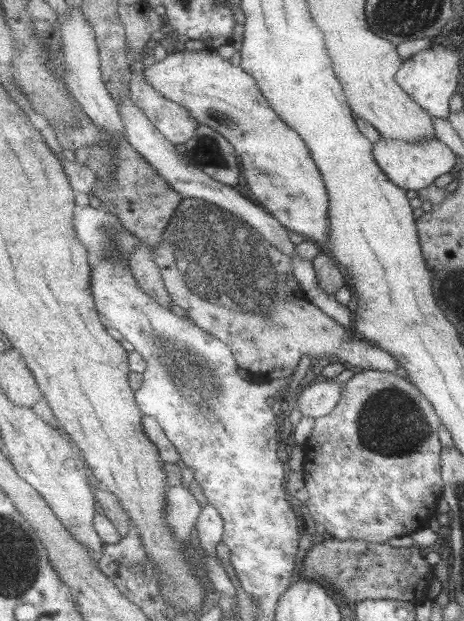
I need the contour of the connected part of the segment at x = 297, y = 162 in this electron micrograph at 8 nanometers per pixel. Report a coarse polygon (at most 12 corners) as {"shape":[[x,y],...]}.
{"shape":[[216,50],[141,74],[221,132],[256,202],[326,247],[330,199],[301,134]]}

